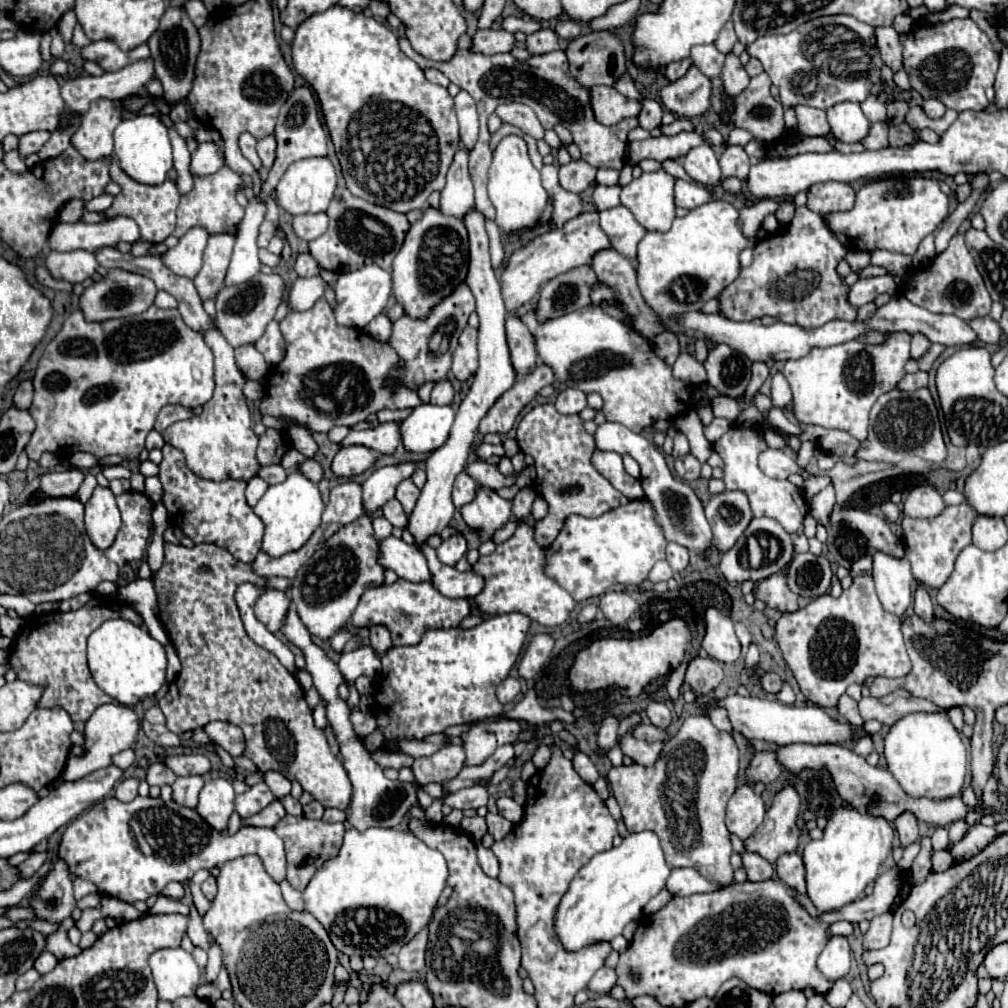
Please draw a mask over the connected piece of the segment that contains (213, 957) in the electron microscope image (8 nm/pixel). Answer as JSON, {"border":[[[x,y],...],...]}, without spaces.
{"border":[[[212,941],[212,947],[210,947],[210,951],[208,951],[208,963],[206,963],[206,967],[204,967],[204,977],[206,977],[206,981],[214,983],[216,977],[218,977],[218,973],[220,973],[220,969],[222,969],[222,953],[220,953],[220,947]]]}

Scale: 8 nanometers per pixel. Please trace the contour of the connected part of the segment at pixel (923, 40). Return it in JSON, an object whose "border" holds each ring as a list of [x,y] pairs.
{"border":[[[952,19],[948,23],[940,23],[934,27],[928,25],[914,25],[910,31],[900,33],[902,47],[904,47],[904,71],[910,77],[910,85],[914,91],[918,91],[924,99],[936,97],[940,99],[948,109],[954,111],[982,111],[984,109],[984,95],[986,87],[994,83],[996,71],[998,71],[998,55],[992,49],[990,39],[986,33],[970,19]]]}

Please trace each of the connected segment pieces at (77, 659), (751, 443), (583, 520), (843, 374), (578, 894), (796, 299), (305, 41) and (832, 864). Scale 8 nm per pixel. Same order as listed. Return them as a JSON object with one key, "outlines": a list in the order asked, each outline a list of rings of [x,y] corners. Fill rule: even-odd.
{"outlines":[[[[94,599],[78,611],[42,613],[24,621],[18,637],[14,639],[8,661],[18,679],[46,687],[42,699],[38,699],[38,707],[62,707],[72,717],[72,721],[88,721],[96,707],[114,701],[94,683],[90,675],[86,663],[86,639],[104,621],[116,617],[120,617],[120,611],[114,611],[108,603]]],[[[732,427],[726,435],[722,435],[714,443],[714,451],[724,459],[726,489],[746,493],[748,499],[750,499],[750,507],[752,507],[754,517],[776,519],[792,535],[792,533],[798,533],[798,529],[802,527],[802,521],[808,513],[808,505],[804,501],[802,491],[796,485],[792,485],[790,481],[770,479],[758,469],[758,453],[764,451],[766,447],[768,445],[766,445],[766,441],[762,439],[762,435],[758,431],[740,429],[740,427]]],[[[636,499],[596,519],[582,515],[566,517],[554,543],[546,547],[544,571],[580,603],[604,595],[606,589],[616,583],[640,585],[648,579],[654,563],[666,557],[664,549],[666,539],[654,519],[652,505],[646,499]]],[[[892,333],[884,345],[864,345],[864,347],[862,347],[862,345],[858,345],[858,341],[848,341],[848,343],[842,343],[842,345],[828,347],[828,349],[812,349],[812,351],[810,351],[806,357],[802,357],[802,359],[786,361],[786,365],[784,365],[784,369],[782,369],[784,375],[786,375],[786,379],[788,379],[788,383],[790,383],[790,389],[792,389],[792,411],[794,411],[794,415],[796,415],[796,419],[798,419],[800,423],[806,423],[806,425],[822,425],[822,427],[826,427],[826,429],[842,429],[842,431],[848,431],[852,437],[864,441],[866,435],[868,435],[868,433],[866,433],[866,419],[868,419],[870,407],[874,405],[874,401],[876,401],[882,393],[892,391],[892,389],[898,385],[898,381],[906,375],[904,365],[906,365],[908,359],[910,359],[910,335],[908,335],[908,333]]],[[[652,831],[632,833],[618,847],[594,855],[578,871],[558,903],[554,917],[558,941],[566,951],[580,951],[594,943],[612,941],[616,935],[622,935],[622,929],[630,921],[640,919],[642,907],[664,889],[668,875],[670,867],[664,861],[660,841]]],[[[798,207],[794,219],[780,231],[754,245],[754,261],[720,295],[720,313],[730,321],[752,321],[770,315],[784,323],[820,327],[832,319],[854,321],[858,309],[848,303],[848,287],[836,273],[846,247],[826,227],[824,219],[808,207]]],[[[334,5],[330,9],[326,9],[324,13],[318,13],[318,15],[312,15],[308,17],[298,29],[296,29],[296,37],[292,41],[292,59],[294,59],[294,69],[308,81],[308,85],[316,91],[318,99],[320,99],[320,107],[322,107],[322,113],[324,113],[324,119],[326,119],[326,127],[330,131],[330,137],[332,137],[332,143],[334,143],[334,149],[336,149],[336,157],[342,165],[342,175],[344,175],[344,181],[346,181],[346,187],[350,189],[352,195],[356,197],[362,197],[374,205],[382,205],[382,207],[388,207],[392,211],[398,211],[398,213],[408,213],[412,209],[422,209],[426,205],[426,199],[430,197],[432,191],[442,191],[444,183],[446,183],[446,171],[454,159],[454,153],[458,151],[460,147],[460,139],[458,139],[458,121],[456,121],[456,111],[454,111],[454,99],[450,97],[448,89],[440,87],[440,85],[434,85],[430,81],[426,81],[424,77],[424,71],[410,59],[402,53],[402,49],[398,47],[398,39],[396,35],[382,23],[378,23],[376,19],[372,17],[364,17],[362,13],[354,13],[346,7],[340,7],[340,5]],[[370,101],[370,115],[354,115],[358,113],[366,103]]],[[[840,807],[828,819],[824,837],[810,841],[804,851],[806,895],[820,913],[838,911],[840,907],[860,899],[868,883],[876,881],[882,861],[890,855],[894,841],[892,825],[870,813],[858,813],[850,807]]]]}

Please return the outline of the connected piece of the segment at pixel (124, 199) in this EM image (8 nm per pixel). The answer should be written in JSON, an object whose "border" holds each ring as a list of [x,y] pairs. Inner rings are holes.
{"border":[[[112,157],[110,159],[110,179],[116,181],[120,185],[120,193],[114,197],[114,203],[110,205],[110,209],[102,211],[102,221],[106,219],[114,219],[114,217],[130,217],[138,223],[140,231],[142,231],[142,241],[156,241],[162,243],[168,235],[172,235],[174,227],[176,227],[176,207],[180,201],[180,193],[178,189],[174,189],[174,181],[166,179],[162,185],[142,185],[134,179],[130,179],[118,165],[118,159]]]}

